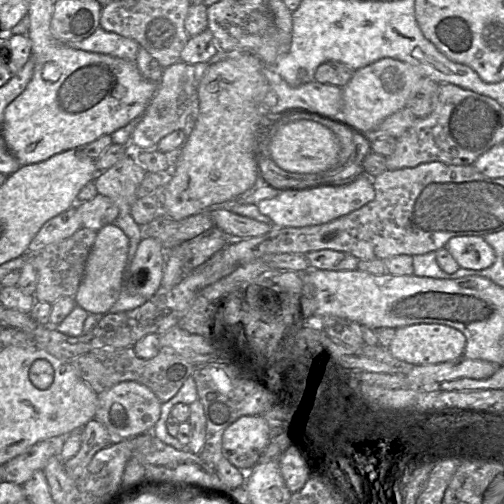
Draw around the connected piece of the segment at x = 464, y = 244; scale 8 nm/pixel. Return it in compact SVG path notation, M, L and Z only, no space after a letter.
M457 236L448 240L446 250L460 268L483 270L495 261L495 252L481 236Z

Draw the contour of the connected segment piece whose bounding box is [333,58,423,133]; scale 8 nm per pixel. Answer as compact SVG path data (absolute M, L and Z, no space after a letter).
M383 58L356 69L342 88L341 116L333 116L361 133L371 131L385 118L406 107L410 94L422 77L414 66L393 58Z

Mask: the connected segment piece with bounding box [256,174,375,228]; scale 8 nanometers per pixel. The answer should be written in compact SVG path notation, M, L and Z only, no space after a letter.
M363 174L340 186L322 185L299 190L282 190L276 197L260 201L259 211L271 218L273 227L306 227L331 222L360 209L375 197L372 180Z

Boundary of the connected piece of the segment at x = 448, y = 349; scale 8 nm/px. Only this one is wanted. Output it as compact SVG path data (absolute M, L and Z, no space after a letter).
M414 324L395 329L395 336L387 347L391 354L414 366L433 365L457 359L464 354L466 337L459 330L442 324Z

